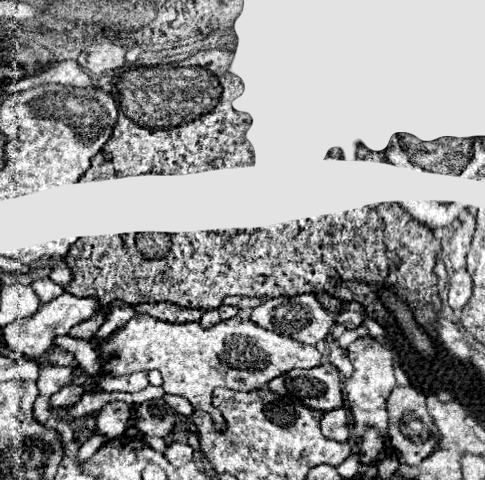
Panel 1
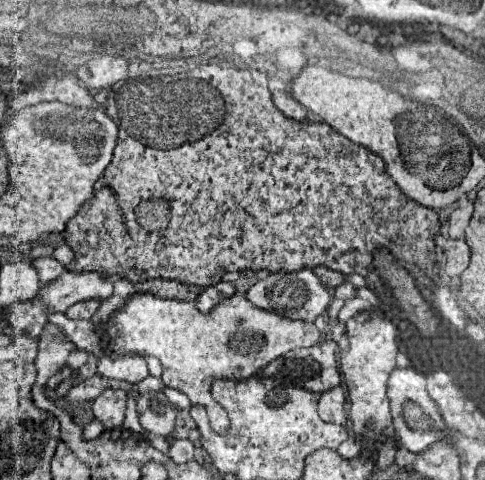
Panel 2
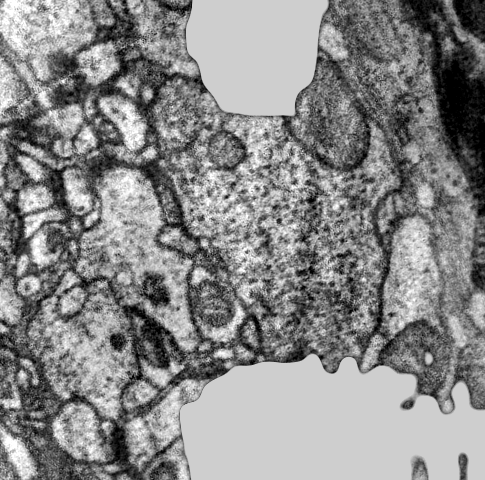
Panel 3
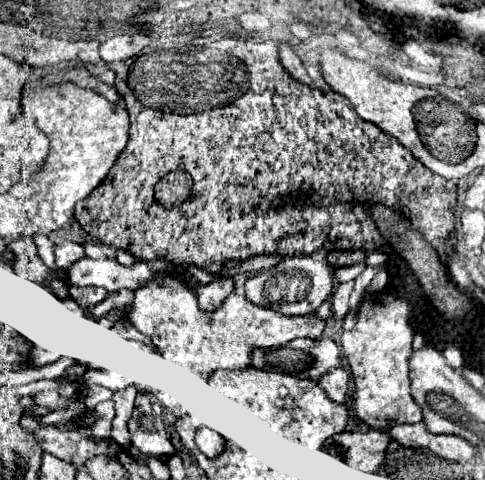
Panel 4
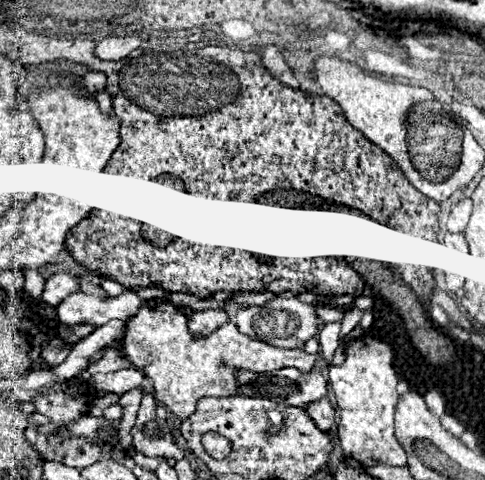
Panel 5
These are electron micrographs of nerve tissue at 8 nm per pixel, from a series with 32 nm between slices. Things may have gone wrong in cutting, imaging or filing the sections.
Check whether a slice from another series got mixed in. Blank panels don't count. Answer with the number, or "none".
none

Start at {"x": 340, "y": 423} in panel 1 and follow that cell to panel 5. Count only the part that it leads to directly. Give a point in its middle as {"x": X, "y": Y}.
{"x": 322, "y": 412}

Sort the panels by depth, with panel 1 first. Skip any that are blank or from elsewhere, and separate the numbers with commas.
1, 2, 3, 4, 5

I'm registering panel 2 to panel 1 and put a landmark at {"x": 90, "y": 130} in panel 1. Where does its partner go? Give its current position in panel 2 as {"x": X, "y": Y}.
{"x": 91, "y": 151}

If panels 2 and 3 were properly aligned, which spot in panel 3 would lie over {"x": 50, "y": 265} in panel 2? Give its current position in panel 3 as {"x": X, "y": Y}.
{"x": 131, "y": 81}

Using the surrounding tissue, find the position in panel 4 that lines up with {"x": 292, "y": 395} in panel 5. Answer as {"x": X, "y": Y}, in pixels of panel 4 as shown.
{"x": 300, "y": 367}

